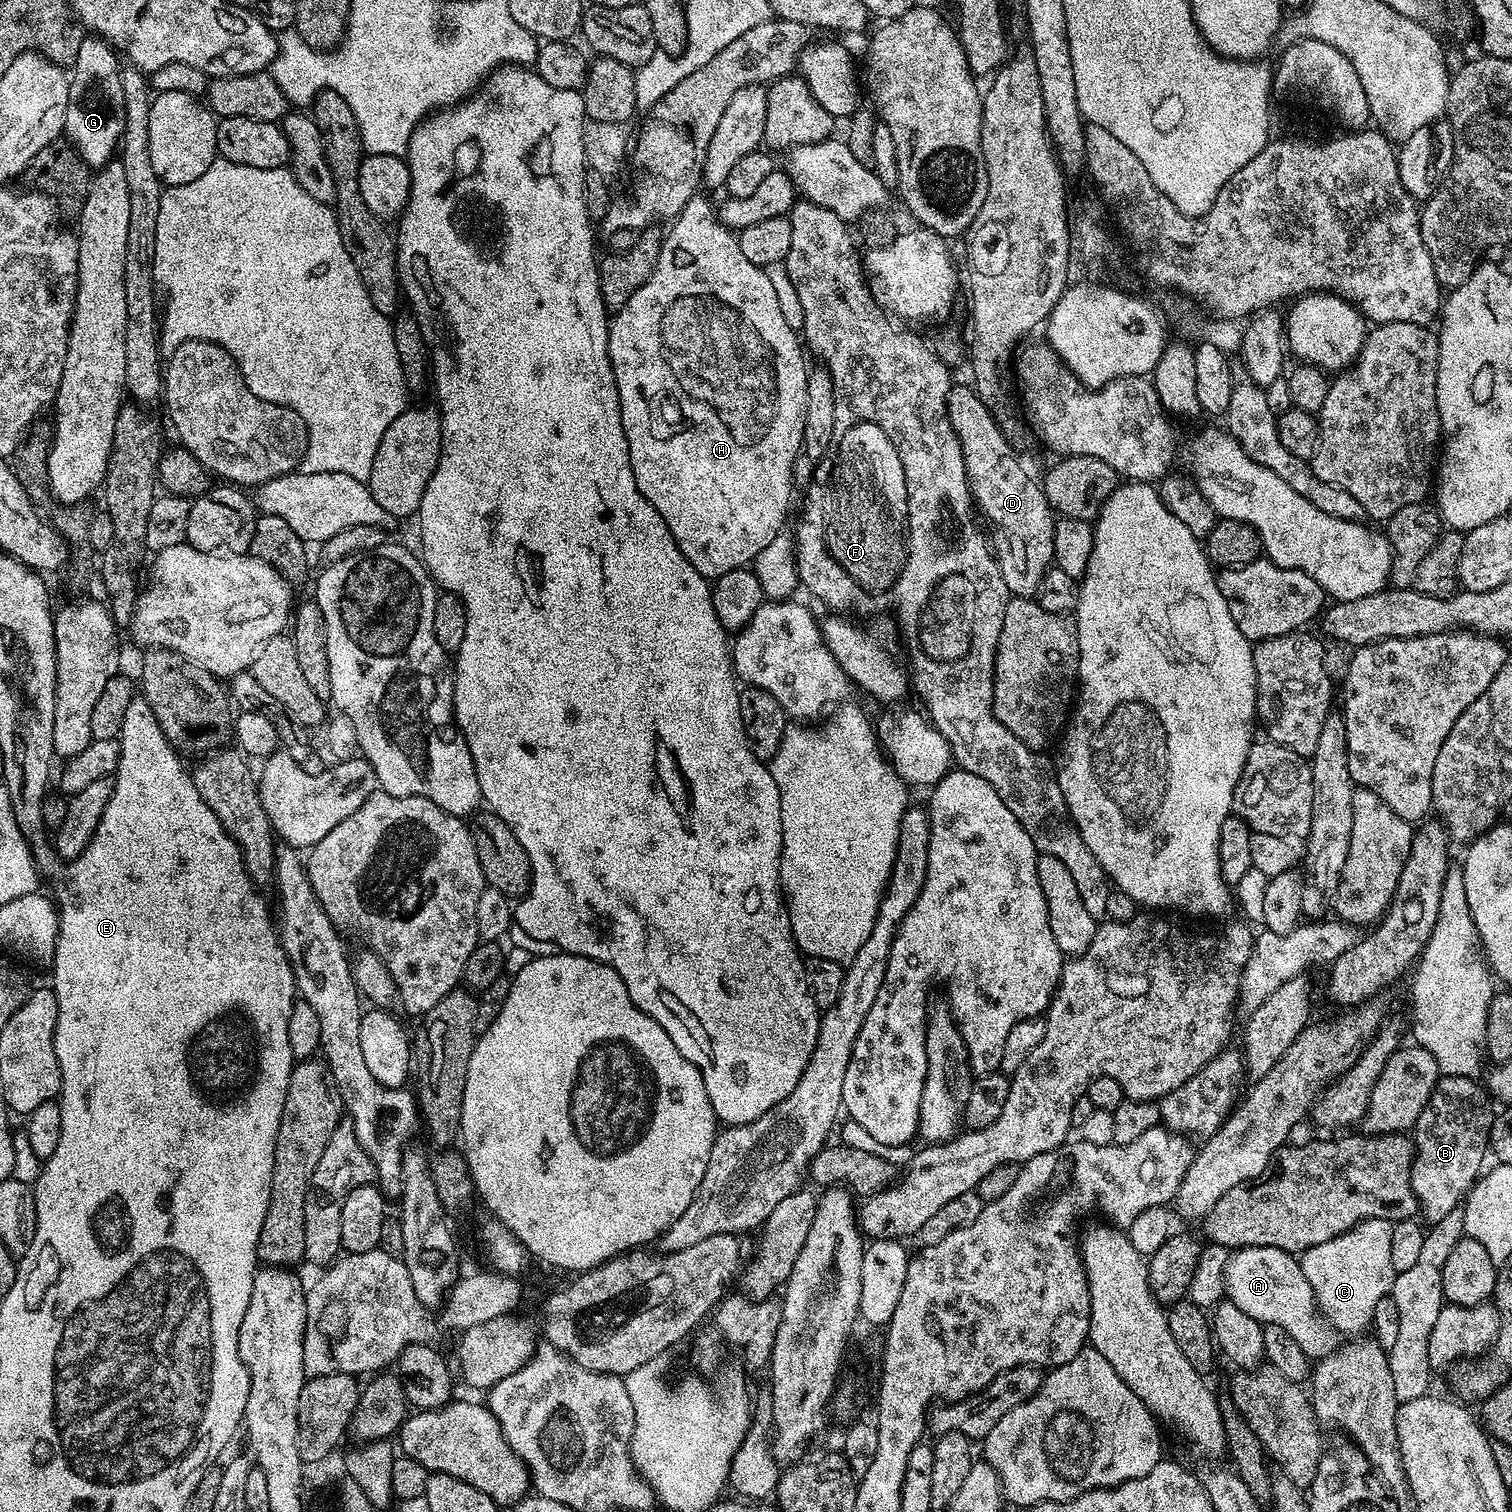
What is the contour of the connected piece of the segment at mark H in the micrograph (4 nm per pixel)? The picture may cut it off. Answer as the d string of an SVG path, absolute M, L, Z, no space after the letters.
M703 194L693 196L690 202L686 202L686 206L681 210L679 216L671 221L672 229L666 232L663 237L664 245L658 254L658 266L654 266L654 274L650 274L650 278L638 290L634 290L630 302L626 302L626 306L615 309L614 315L611 317L608 326L608 353L610 354L610 362L612 363L612 373L614 374L614 382L618 390L618 402L620 403L620 413L622 414L622 430L626 434L626 442L628 443L628 453L630 454L630 466L634 470L634 482L638 482L638 490L646 498L646 502L650 502L650 506L654 506L654 510L658 510L658 514L664 516L666 526L670 530L670 534L676 539L678 550L682 550L682 554L686 554L686 558L690 562L690 566L694 566L694 570L698 570L698 574L702 574L706 578L715 578L726 574L735 568L747 568L758 558L758 554L762 554L762 550L766 550L766 546L770 546L770 542L774 542L785 531L784 519L788 516L788 503L792 500L792 488L794 489L794 477L792 468L796 465L796 459L800 453L802 446L802 430L806 426L806 386L808 385L808 374L810 364L804 361L806 357L806 348L802 343L801 337L792 329L790 321L784 317L784 308L780 305L780 296L776 293L776 284L767 276L765 269L761 265L749 262L746 254L742 254L742 246L740 245L737 233L733 229L725 227L720 220L719 215L714 211L714 204L707 200Z

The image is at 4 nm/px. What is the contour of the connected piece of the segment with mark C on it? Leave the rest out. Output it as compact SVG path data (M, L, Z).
M1366 1219L1355 1224L1350 1230L1330 1239L1329 1242L1319 1243L1310 1247L1300 1258L1303 1274L1314 1290L1317 1311L1327 1317L1329 1324L1339 1333L1358 1336L1368 1327L1380 1302L1391 1295L1393 1282L1397 1276L1391 1265L1391 1235L1393 1221L1386 1219Z

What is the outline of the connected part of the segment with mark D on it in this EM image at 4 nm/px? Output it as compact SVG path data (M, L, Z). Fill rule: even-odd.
M953 383L949 387L948 421L956 431L964 455L971 499L976 499L981 514L992 523L990 544L1008 591L1012 596L1035 597L1044 573L1054 564L1052 551L1057 517L1044 497L1044 489L1037 481L1035 484L1016 461L1003 427L969 385L967 388Z

